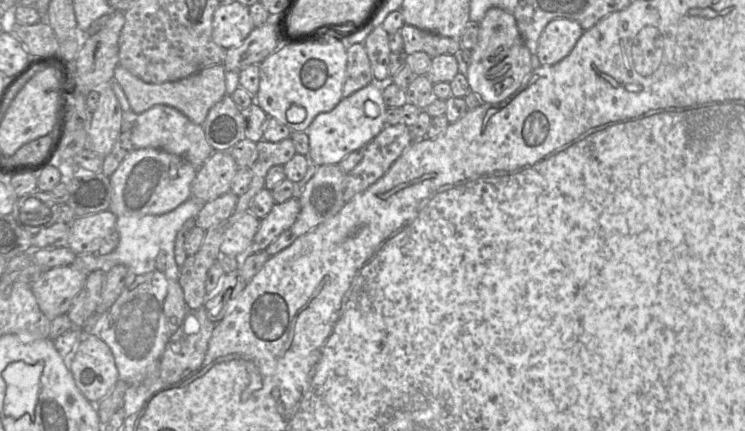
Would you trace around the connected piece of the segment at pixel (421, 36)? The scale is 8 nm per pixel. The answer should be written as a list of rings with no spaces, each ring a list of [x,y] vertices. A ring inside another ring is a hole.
[[[408,24],[403,25],[400,33],[404,42],[403,51],[407,55],[415,52],[425,52],[433,58],[441,54],[454,55],[461,49],[460,39],[426,32]]]

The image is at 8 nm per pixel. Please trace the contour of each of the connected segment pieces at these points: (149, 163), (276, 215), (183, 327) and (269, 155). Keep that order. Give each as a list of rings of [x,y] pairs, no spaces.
[[[153,148],[134,149],[110,176],[109,210],[117,217],[168,213],[191,198],[191,186],[197,170],[177,155]]]
[[[292,197],[283,203],[275,203],[269,214],[261,219],[248,253],[265,251],[276,238],[295,223],[299,213],[300,202],[297,197]]]
[[[204,305],[197,309],[188,308],[182,324],[171,334],[159,360],[159,375],[163,383],[178,383],[202,366],[215,326],[216,324],[209,319]]]
[[[286,138],[280,142],[257,142],[258,158],[251,167],[252,182],[246,193],[238,198],[233,215],[242,215],[250,210],[251,202],[255,195],[265,188],[265,179],[271,167],[284,166],[296,154],[292,139]]]

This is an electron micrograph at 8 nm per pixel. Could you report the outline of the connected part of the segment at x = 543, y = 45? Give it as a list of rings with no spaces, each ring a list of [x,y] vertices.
[[[555,19],[541,33],[534,61],[551,66],[564,59],[575,47],[584,30],[574,20]]]

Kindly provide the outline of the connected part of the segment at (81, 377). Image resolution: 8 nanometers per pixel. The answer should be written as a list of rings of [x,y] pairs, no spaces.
[[[86,334],[76,347],[71,372],[79,391],[93,404],[106,397],[120,380],[112,350],[95,334]]]

